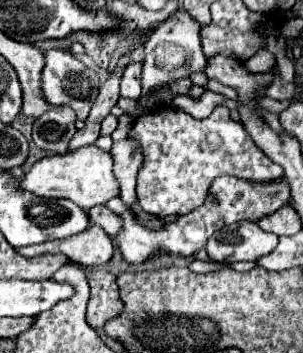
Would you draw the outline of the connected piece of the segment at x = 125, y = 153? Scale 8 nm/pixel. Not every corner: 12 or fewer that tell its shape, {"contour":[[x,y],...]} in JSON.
{"contour":[[125,136],[109,150],[121,182],[121,200],[135,202],[141,146]]}

